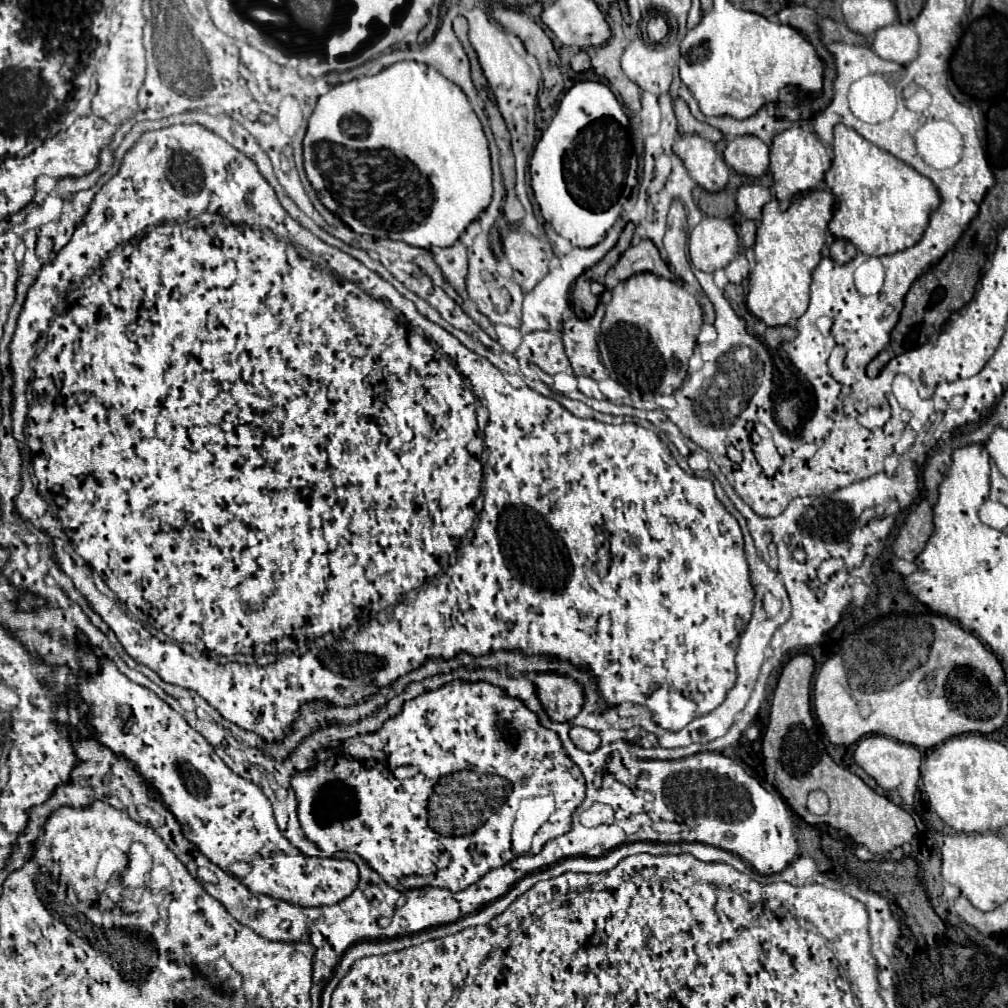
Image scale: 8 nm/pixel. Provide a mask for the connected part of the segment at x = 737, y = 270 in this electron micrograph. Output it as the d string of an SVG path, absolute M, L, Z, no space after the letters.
M743 254L737 256L737 258L725 268L725 274L727 274L729 282L741 284L741 282L749 276L749 262L747 262L747 258L745 258Z

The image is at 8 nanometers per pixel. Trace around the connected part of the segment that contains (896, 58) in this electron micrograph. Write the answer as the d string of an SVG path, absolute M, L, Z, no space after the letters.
M889 24L873 34L873 52L883 60L907 64L915 60L919 40L913 24Z

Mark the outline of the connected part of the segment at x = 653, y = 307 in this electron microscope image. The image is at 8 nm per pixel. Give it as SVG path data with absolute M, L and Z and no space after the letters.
M649 272L619 282L611 290L611 294L613 298L607 304L607 312L601 324L601 338L599 338L601 360L609 376L615 382L623 384L629 392L637 388L641 394L673 394L673 390L677 390L687 376L687 360L689 356L693 356L693 350L697 346L697 336L703 326L703 310L697 304L695 296L687 292L683 286L653 276Z

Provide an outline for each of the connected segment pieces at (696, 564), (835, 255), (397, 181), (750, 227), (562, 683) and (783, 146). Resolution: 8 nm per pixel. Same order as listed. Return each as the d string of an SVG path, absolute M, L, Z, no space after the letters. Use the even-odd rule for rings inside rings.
M175 124L175 126L169 126L169 128L161 128L161 130L149 130L149 132L143 132L143 134L141 134L141 136L139 136L139 140L137 140L137 142L135 142L135 146L133 146L133 148L129 148L129 150L127 150L127 154L125 154L125 158L123 158L123 164L121 164L121 168L119 168L119 172L117 172L117 174L115 174L115 176L113 176L113 178L111 178L111 180L109 180L109 182L107 182L107 184L105 184L105 186L103 186L103 188L101 188L101 190L99 190L99 192L97 192L97 194L95 194L95 198L93 198L93 202L91 202L91 206L89 206L89 210L87 210L87 214L85 214L85 216L83 216L83 220L81 220L81 222L79 222L79 224L77 224L77 228L75 228L75 232L73 232L73 236L71 236L71 240L69 240L69 242L67 242L67 244L65 244L65 246L63 246L63 248L61 248L61 250L59 250L59 252L57 252L57 256L55 256L55 258L53 258L53 260L51 260L51 262L49 262L49 264L45 264L45 266L43 266L43 268L41 268L41 272L39 272L39 276L37 276L37 278L35 278L35 282L33 282L33 284L31 284L31 288L29 288L29 292L27 292L27 298L25 298L25 304L23 304L23 310L21 310L21 316L19 316L19 320L17 320L17 328L15 328L15 334L13 334L13 340L11 340L11 346L9 346L9 350L11 350L11 360L9 360L9 366L11 366L11 374L13 374L13 380L15 380L15 382L31 382L31 376L33 376L33 370L31 370L31 360L33 360L33 356L35 356L35 342L37 342L37 340L39 340L39 336L41 336L41 332L43 332L43 330L47 330L47 344L45 344L45 348L43 348L43 352L39 352L39 354L37 354L37 362L35 362L35 380L33 380L33 384L31 384L31 394L33 394L33 404L31 404L31 408L29 408L29 414L27 414L27 398L25 398L25 396L23 396L23 398L21 398L21 400L15 400L15 402L13 402L13 414L11 414L11 418L13 418L13 436L15 436L15 438L17 438L17 440L19 440L19 448L21 448L21 452L23 452L23 468L21 468L21 482L23 482L23 488L21 488L21 492L19 492L19 494L17 494L17 496L15 496L15 508L17 508L17 512L19 512L19 516L21 516L21 518L23 518L23 520L27 520L27 522L31 522L31 524L33 524L33 526L35 526L35 528L39 528L39 530L43 530L43 532L45 532L45 534L47 534L47 536L51 536L51 538L53 538L53 544L51 544L51 550L53 550L53 558L55 558L55 562L57 562L57 566L59 566L59 568L61 568L61 570L63 570L63 572L65 572L65 574L67 574L67 576L69 576L69 578L71 578L71 580L73 580L73 584L75 584L75 588L77 588L77 590L79 590L79 592L81 592L81 594L83 594L83 596L85 596L85 598L87 598L87 602L89 602L89 604L91 604L91 608L93 608L93 610L95 610L95 612L97 612L97 614L99 614L99 616L101 616L101 618L103 618L103 622L105 622L105 624L107 624L107 626L109 626L109 628L111 628L111 630L113 630L113 632L115 632L115 634L117 634L117 640L119 640L119 642L121 642L121 646L123 646L123 648L125 648L125 652L127 652L127 654L129 654L129 656L131 656L131 658L133 658L133 660L135 660L135 662L139 662L139 664L145 664L145 666L147 666L147 668L151 668L151 670L153 670L153 672L157 672L157 674L159 674L159 678L161 678L161 680L165 680L165 682L169 682L169 684L175 684L175 686L181 686L181 688L187 688L187 690L193 690L193 692L197 692L197 694L199 694L199 696L201 696L201 698L205 698L205 700L207 700L207 702L209 702L209 704L211 704L211 706L213 706L213 708L215 708L215 710L217 710L217 712L219 712L219 714L221 714L221 716L223 716L223 718L225 718L225 720L229 720L229 722L233 722L233 724L237 724L237 726L239 726L239 728L243 728L243 730L249 730L249 732L255 732L255 734L259 734L259 736L261 736L261 738L263 738L263 740L265 740L265 742L279 742L279 740L283 740L283 738L285 738L285 736L289 736L289 734L291 734L291 728L293 728L293 724L295 724L295 720L297 720L297 716L299 716L299 712L297 712L297 710L299 710L299 708L301 708L301 706L303 706L303 704L309 704L309 702L313 702L313 700L327 700L327 702L329 702L329 704L331 704L331 706L341 706L341 708L349 708L349 706L355 706L355 704L361 704L361 702L363 702L363 700L365 700L365 698L367 698L367 696L373 696L373 694L377 694L377 692L379 692L379 690L373 690L373 688L387 688L387 686L391 686L391 684L393 684L393 682L395 682L395 680L397 680L397 678L401 678L401 676L403 676L403 674L407 674L407 672L411 672L411 670L417 670L417 668L419 668L419 666L423 666L423 664L425 664L425 662L427 662L427 660L431 660L431 658L443 658L443 660L449 660L449 658L453 658L453 656L457 656L457 654L459 654L459 652L467 652L467 654L471 654L471 656L487 656L487 654L491 654L491 652L495 652L495 650L509 650L509 652L517 652L517 654L523 654L523 656L543 656L543 658L557 658L557 660L563 660L563 662L571 662L571 664L577 664L577 668L581 668L581 670L583 670L583 672L589 672L589 674L591 674L591 676L595 676L595 678L597 678L597 690L599 690L599 696L601 696L601 702L603 702L603 706L605 706L605 708L613 708L613 706L619 706L619 704L621 704L621 702L635 702L635 704L641 704L641 706L643 706L643 708L647 708L647 710L651 710L651 712L653 712L653 722L655 722L655 724L657 724L657 726L661 726L661 728L665 728L665 730L669 730L669 732L679 732L679 730L681 730L681 728L685 728L685 726L687 726L687 724L689 724L689 722L691 722L691 720L695 720L695 718L699 718L699 716L705 716L705 714L709 714L709 712L711 712L711 710L715 710L715 708L717 708L717 704L721 704L721 700L725 700L725 692L729 692L729 688L733 688L733 684L735 684L735 682L737 682L737 668L735 668L735 656L737 656L737 640L739 640L739 638L741 638L741 632L743 632L743 628L745 628L745 624L749 624L749 616L751 616L751 614L753 614L753 598L755 598L755 590L753 590L753 584L751 584L751 580L749 580L749 564L747 564L747 560L745 560L745 550L743 550L743 536L741 536L741 528L739 528L739 522L737 522L737 520L735 520L735 518L733 518L733 516L731 516L731 514L729 514L729 512L727 512L727 510L725 510L725 506L723 506L723 504L721 504L721 502L719 502L719 500L717 500L717 496L715 496L715 490L713 490L713 484L711 484L711 482L709 482L709 480L705 480L705 478L697 478L697 476L695 476L695 474L687 474L687 472L683 472L683 470L681 470L681 468L679 468L679 464L677 464L677 460L675 460L675 458L673 458L673 454L671 454L671 452L669 452L669 448L667 448L667 446L665 446L665 444L663 444L663 442L661 442L661 440L659 440L659 436L657 436L657 434L655 434L655 432L651 432L651 430L647 430L647 428L643 428L643 426L637 426L637 424L619 424L619 426L613 426L613 424L603 424L603 422L597 422L597 420L583 420L583 418L577 418L577 416L573 416L573 414L571 414L571 412L569 412L569 410L565 410L565 408L563 408L563 406L561 406L561 404L559 404L559 402L555 402L555 400L553 400L553 398L545 398L545 396L541 396L541 394L537 394L537 392L535 392L535 390L531 390L531 388L529 388L529 386L523 386L523 388L511 388L511 384L509 384L509 382L507 382L507 380L505 380L505 378L503 378L503 374L501 374L501 372L499 372L499 370L497 370L497 368L495 368L495 366L493 366L493 364L491 364L491 362L489 362L489 360L487 360L487 358L483 358L483 356L479 356L479 354L475 354L475 352L471 352L471 350L469 350L469 348L465 348L465 346L463 346L463 344L461 344L461 342L459 342L459 340L457 340L457 338L455 338L455 336L453 336L453 334L449 334L449 332L447 332L447 330L443 330L443 328L441 328L441 326L437 326L437 324L433 324L433 322L431 322L431 320L427 320L427 318L425 318L425 316L421 316L421 314L419 314L419 312L417 312L417 308L415 308L415 304L413 304L413 302L411 302L411 300L407 300L407 298L405 298L405 296L403 296L403 294L399 294L399 292L397 292L397 290L395 290L395 288L393 288L393 286L391 286L391 284L389 284L389 282L385 282L385 280L383 280L383 278L381 278L381 276L379 276L379 274L377 274L377 272L371 272L371 270L369 270L369 268L365 268L365 266L363 266L363 264L361 264L361 262L357 262L357 260L355 260L355 258L351 258L351 256L349 256L349 254L345 254L345 252L341 252L341 250L339 250L339 248L333 248L333 246L329 246L329 244L325 244L325 242L323 242L323 240L319 240L319 238L317 238L317 236L315 236L315 234L311 234L311 232L309 232L309 230L307 230L307 228L303 228L303 226L301 226L301 224L297 224L297 220L293 220L293 218L291 218L291 216L289 216L289 214L287 214L287 212L285 212L285 208L281 208L281 204L279 204L279 200L277 200L277 196L275 196L275 192L273 192L273 188L271 188L271 186L269 186L269 182L267 182L267 180L265 180L265 178L263 178L263 176L261 176L261 172L259 172L259 168L257 168L257 164L255 164L255 162L253 162L253 160L251 160L251 158L247 158L247 156L245 156L245 154L243 154L243 152L239 152L239 150L237 150L237 148L233 148L233 146L231 146L231 144L229 144L229 142L225 142L225 140L223 140L223 138L221 138L221 136L217 136L217 134L215 134L215 132L211 132L211 130L207 130L207 128L205 128L205 126L201 126L201 124ZM211 210L223 210L223 212L225 212L225 214L223 214L223 216L227 216L227 218L229 218L229 220L231 220L231 222L227 222L227 220L223 220L223 222L217 222L217 220L215 220L215 222L211 222L211 224L205 224L205 222L203 222L203 220L199 220L199 214L203 214L203 212L211 212ZM169 218L187 218L187 220L185 220L185 222L175 222L175 224L171 224L171 226L169 226L169 222L167 222L167 220L169 220ZM93 268L99 268L99 270L97 270L97 272L95 272L95 274L91 274L91 270L93 270ZM57 302L63 302L63 308L61 308L61 310L57 310L57 312L55 312L55 314L53 314L53 306L55 306L55 304L57 304ZM25 414L27 414L27 446L29 446L29 448L31 448L31 452L33 452L33 462L31 462L31 454L29 454L29 450L27 450L27 448L25 448L25 438L23 438L23 432L25 432ZM31 466L33 466L33 474L35 474L35 478L37 478L37 480L39 480L39 486L37 486L37 488L39 488L39 492L37 492L37 488L35 488L35 486L33 486L33 480L31 480ZM479 496L482 496L482 497L483 497L483 503L475 503L475 500L477 500L477 498L479 498ZM64 532L65 532L65 534L67 534L67 536L69 536L69 540L71 540L71 544L73 544L73 550L75 550L75 552L77 552L77 554L79 554L79 556L81 556L81 558L83 558L83 560L85 560L85 564L87 564L87 566L91 566L91 568L93 568L93 570L95 570L95 572L97 572L97 574L99 574L99 576L101 576L101 578L103 578L103 580L105 580L105 584L107 584L107 586L109 586L109 588L111 588L111 590L113 590L113 592L115 592L115 596L117 596L117 598L115 598L115 596L107 596L107 594L103 594L103 592L99 592L99 590L97 590L97 586L95 586L95 584L93 584L93 582L91 582L91 572L89 572L89 568L75 568L75 558L71 558L71 556L69 556L69 554L67 554L67 544L68 544L68 539L67 539L67 537L66 537L66 536L65 536L65 534L64 534ZM423 584L427 584L427 586L425 586L425 588L423 588L423 590L419 590L419 596L417 596L417 600L415 600L415 604L399 604L399 600L401 600L401 596L403 596L403 594L407 594L407 592L411 592L411 590L417 590L417 588L419 588L419 586L423 586ZM387 608L390 608L390 609L391 609L391 610L390 610L390 612L389 612L389 622L387 622L387 624L379 624L379 622L375 622L375 620L371 620L371 618L375 618L375 616L377 616L377 614L379 614L379 612L385 612L385 610L387 610ZM131 616L135 616L135 618L137 618L137 620L141 620L141 621L139 621L139 622L143 622L143 624L139 624L139 622L133 622L133 620L131 620ZM357 624L363 624L363 626L361 626L361 628L359 628L359 630L357 630L357 634L355 634L355 640L353 640L353 642L347 642L347 640L345 640L345 638L343 638L343 636L341 636L341 632L345 632L345 630L347 630L347 628L351 628L351 626L355 626L355 628L357 628ZM325 634L333 634L333 636L335 636L335 638L339 638L339 636L341 636L341 638L339 638L339 640L335 640L335 642L333 642L333 636L331 636L331 642L329 642L329 646L323 646L323 648L307 648L307 650L305 650L305 654L303 654L303 656L295 656L295 654L293 654L293 652L291 652L291 640L293 640L293 642L299 642L299 640L303 640L303 638L305 638L305 642L307 642L307 638L309 638L309 640L317 640L317 636L325 636ZM171 640L179 640L179 642L185 642L185 640L187 640L187 644L193 644L193 646L191 646L191 652L189 652L189 648L187 648L187 646L185 646L185 644L177 644L177 642L173 642L173 641L171 641ZM235 654L245 654L245 656L263 656L263 654L277 654L277 660L275 660L275 662L273 662L273 664L267 664L267 666L261 666L261 664L257 664L257 662L237 662L237 660L235 660Z
M835 240L829 250L831 250L831 258L839 264L845 264L857 256L857 248L847 240Z
M395 62L375 76L337 84L319 98L303 140L305 173L319 200L353 232L401 240L417 248L451 246L491 204L491 158L479 118L465 92L435 68Z
M743 220L743 222L741 222L741 226L739 226L739 236L741 236L745 248L751 248L751 246L753 246L753 242L755 242L755 230L757 230L757 226L755 226L753 220Z
M543 672L533 676L533 684L537 698L553 722L569 722L581 712L583 690L575 680Z
M793 126L793 128L787 128L779 134L775 134L773 144L771 144L769 170L771 170L773 180L775 180L773 188L775 188L777 200L781 204L781 210L785 210L791 204L791 198L795 194L817 188L819 182L823 180L823 174L829 170L829 166L831 166L831 156L827 152L827 148L819 140L819 136L815 132L811 132L809 128Z

